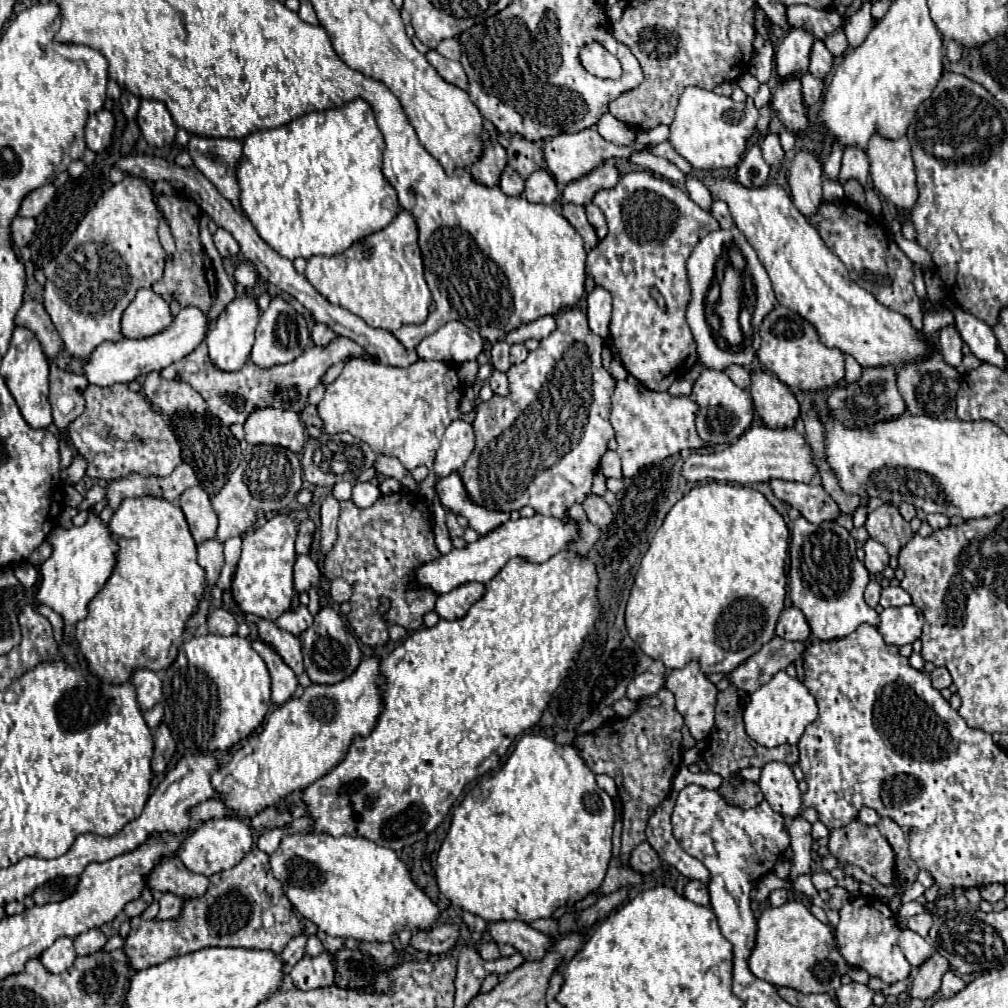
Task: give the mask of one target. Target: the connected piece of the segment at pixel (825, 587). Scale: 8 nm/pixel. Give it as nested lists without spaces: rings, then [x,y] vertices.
[[[797,518],[791,530],[789,558],[789,596],[793,606],[805,614],[815,638],[835,640],[861,624],[873,622],[873,626],[879,626],[879,614],[863,600],[869,572],[855,554],[853,536],[843,526],[837,522],[811,524],[805,518]]]

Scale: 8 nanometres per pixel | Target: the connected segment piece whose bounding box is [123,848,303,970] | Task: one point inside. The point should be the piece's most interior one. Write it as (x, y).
(228, 915)

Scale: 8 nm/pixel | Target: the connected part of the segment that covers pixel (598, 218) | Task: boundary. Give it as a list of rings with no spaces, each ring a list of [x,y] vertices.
[[[587,204],[585,210],[587,210],[587,220],[589,220],[589,224],[595,228],[597,236],[603,238],[603,236],[607,234],[607,222],[605,222],[603,212],[601,212],[595,204]]]

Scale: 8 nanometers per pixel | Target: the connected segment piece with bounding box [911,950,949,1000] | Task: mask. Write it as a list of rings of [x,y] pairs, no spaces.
[[[933,950],[933,956],[929,956],[913,976],[911,996],[921,1000],[931,998],[941,986],[941,976],[945,974],[945,968],[949,968],[949,962],[937,950]]]

